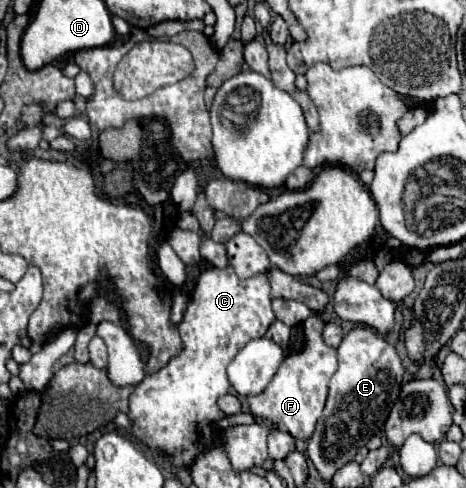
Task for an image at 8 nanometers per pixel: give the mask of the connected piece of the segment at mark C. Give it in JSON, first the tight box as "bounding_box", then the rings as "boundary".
{"bounding_box":[128,266,276,472],"boundary":[[[232,266],[204,270],[190,296],[184,318],[178,324],[182,350],[174,358],[170,358],[164,368],[146,376],[140,384],[136,384],[130,394],[128,416],[132,420],[132,434],[150,450],[168,458],[178,468],[188,468],[196,460],[196,456],[210,446],[224,446],[228,460],[236,472],[248,470],[252,466],[262,466],[264,460],[268,458],[268,448],[266,448],[268,428],[264,424],[250,424],[250,426],[234,424],[228,428],[220,428],[218,420],[222,420],[226,414],[218,408],[218,398],[230,392],[230,380],[226,374],[230,360],[234,360],[238,350],[242,350],[250,340],[262,338],[274,320],[276,316],[270,306],[270,284],[264,274],[244,280],[236,276]]]}

